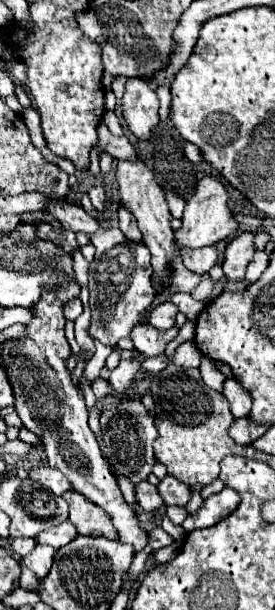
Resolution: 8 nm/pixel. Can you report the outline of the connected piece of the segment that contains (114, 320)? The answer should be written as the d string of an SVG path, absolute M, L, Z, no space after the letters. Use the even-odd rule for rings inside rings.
M98 232L90 238L90 242L96 246L96 256L88 272L92 310L92 324L88 332L112 348L120 338L130 334L130 330L140 322L140 314L148 310L156 298L150 284L150 254L146 244L130 242L122 232Z

